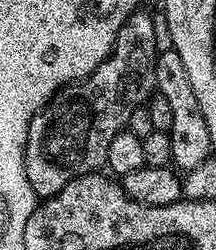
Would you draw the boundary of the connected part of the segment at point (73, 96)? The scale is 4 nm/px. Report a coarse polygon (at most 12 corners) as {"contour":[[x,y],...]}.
{"contour":[[157,32],[115,38],[30,122],[38,198],[105,164],[157,86]]}

